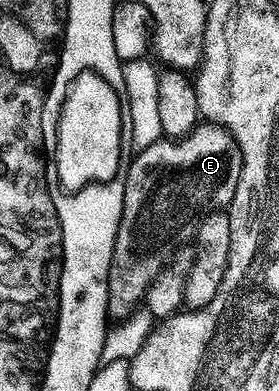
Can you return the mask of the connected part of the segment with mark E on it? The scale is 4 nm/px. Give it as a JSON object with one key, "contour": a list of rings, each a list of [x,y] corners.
{"contour":[[[211,123],[197,124],[181,139],[158,140],[133,156],[108,272],[108,316],[113,322],[125,321],[136,312],[156,276],[168,268],[178,251],[195,242],[200,224],[211,213],[227,210],[239,174],[236,141]]]}

